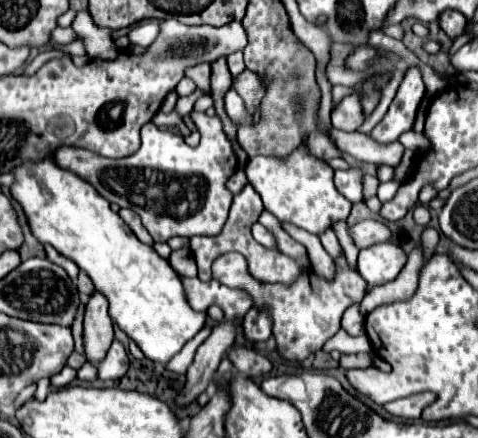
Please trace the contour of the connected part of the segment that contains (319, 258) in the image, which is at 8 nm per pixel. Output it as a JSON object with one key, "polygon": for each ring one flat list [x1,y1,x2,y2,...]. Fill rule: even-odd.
{"polygon":[[283,224,283,228,291,234,293,240,297,240,299,244,303,244,303,246,307,248,309,262,311,262,311,266,313,266,313,272,315,272,317,276,329,280,329,282,335,280,335,274,337,274,337,270,335,270,335,260,327,254,327,250,323,248,321,240,319,240,317,236,309,234,309,232,305,232,305,230,297,230,297,228,289,226,289,224]]}

